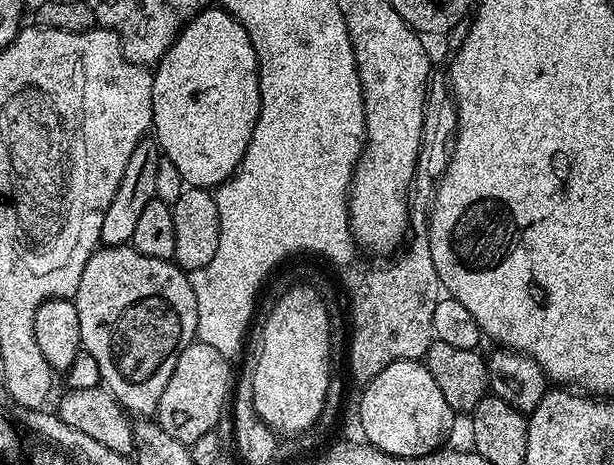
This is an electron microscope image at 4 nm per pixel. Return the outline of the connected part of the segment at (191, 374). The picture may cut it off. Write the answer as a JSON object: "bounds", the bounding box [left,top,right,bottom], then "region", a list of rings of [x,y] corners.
{"bounds":[156,341,232,444],"region":[[[197,341],[190,343],[176,361],[172,377],[168,377],[168,386],[160,393],[160,405],[156,412],[156,422],[176,441],[184,444],[195,443],[204,437],[204,433],[215,430],[222,419],[222,410],[227,410],[232,395],[231,360],[216,353],[212,345]]]}

